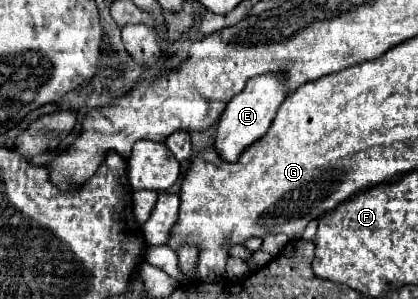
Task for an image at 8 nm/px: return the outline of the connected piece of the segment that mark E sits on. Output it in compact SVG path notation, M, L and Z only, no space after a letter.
M266 73L266 75L258 75L254 79L250 79L244 87L244 91L236 97L232 97L232 101L226 105L222 117L220 117L220 127L218 127L218 135L214 141L214 147L218 149L218 153L226 159L226 161L236 161L240 151L244 151L244 147L248 147L250 143L254 143L256 139L260 139L272 125L278 107L284 103L284 99L288 97L288 89L286 89L286 77L282 77L284 73Z

